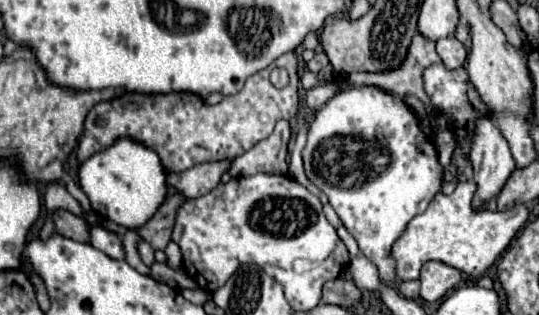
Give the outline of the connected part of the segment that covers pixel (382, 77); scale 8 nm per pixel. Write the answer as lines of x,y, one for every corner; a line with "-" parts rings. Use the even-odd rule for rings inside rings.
416,34
408,50
408,58
398,70
384,72
384,74
356,72
356,74
344,74
344,76
356,86
376,86
376,88
382,88
384,92
394,92
394,96
414,94
424,104
428,104
428,108
432,108
432,104
428,102
422,90
422,72
436,62
440,60
434,60
434,42

